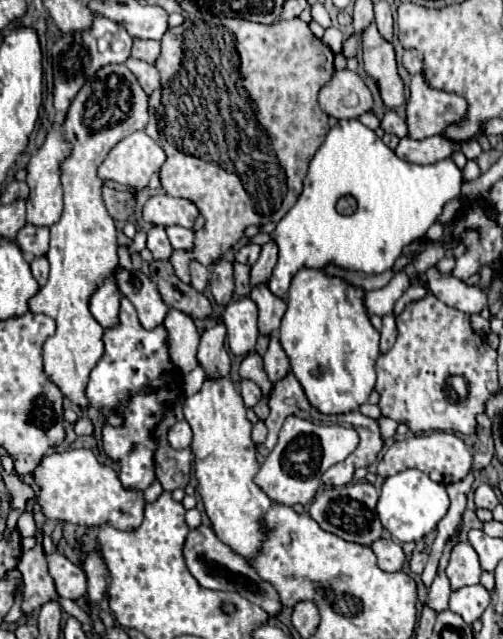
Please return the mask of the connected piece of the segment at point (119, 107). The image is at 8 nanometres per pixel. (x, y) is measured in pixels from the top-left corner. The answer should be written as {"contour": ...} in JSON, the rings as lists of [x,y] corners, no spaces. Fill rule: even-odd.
{"contour":[[[109,65],[89,79],[71,103],[65,119],[65,137],[73,143],[73,155],[61,165],[65,207],[61,219],[51,225],[51,245],[47,251],[47,259],[51,263],[49,279],[45,287],[41,287],[29,301],[29,309],[55,319],[57,331],[43,345],[45,375],[71,403],[81,409],[89,407],[85,387],[91,369],[103,355],[105,333],[89,311],[89,299],[105,279],[113,277],[113,271],[119,267],[117,231],[101,199],[103,181],[97,177],[97,167],[103,163],[113,145],[117,145],[125,135],[145,129],[147,121],[147,95],[137,83],[137,77],[125,65]],[[123,87],[129,89],[129,97],[119,101]]]}

